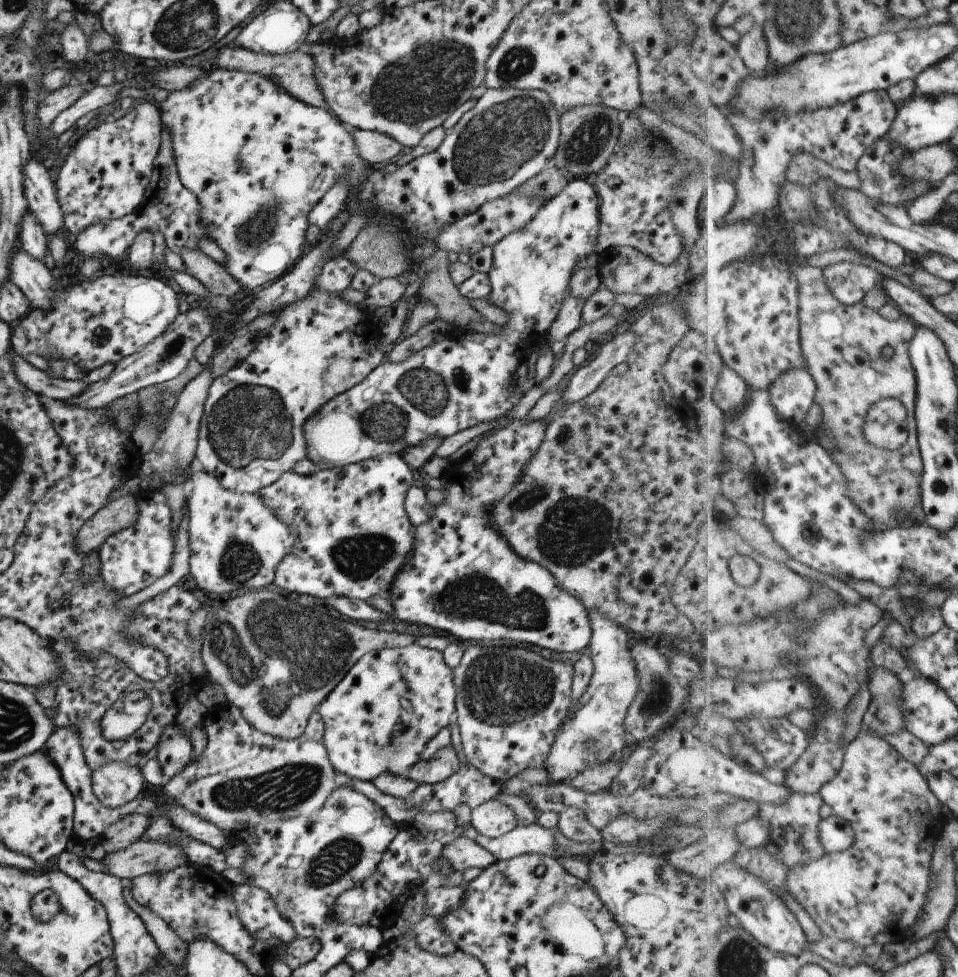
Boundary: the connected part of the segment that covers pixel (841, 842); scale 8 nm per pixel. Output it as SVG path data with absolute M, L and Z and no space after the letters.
M839 815L821 820L819 838L823 848L829 852L842 852L855 844L855 830Z

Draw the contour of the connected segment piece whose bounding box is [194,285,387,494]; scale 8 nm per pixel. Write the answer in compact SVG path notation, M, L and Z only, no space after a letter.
M315 286L309 288L309 292L305 296L301 296L299 300L295 300L293 304L287 304L283 308L275 308L269 314L275 314L273 324L269 324L265 330L260 332L259 341L255 344L249 354L241 360L239 364L231 366L227 372L223 372L221 376L212 380L207 390L205 404L203 404L203 412L198 428L198 440L194 451L194 457L201 464L203 471L207 472L219 482L221 488L238 494L257 493L259 489L273 484L278 480L283 472L293 470L295 464L303 458L307 459L307 448L305 448L305 436L303 436L303 424L315 416L319 412L319 408L323 408L323 404L327 404L329 400L337 397L339 394L346 392L349 388L356 386L362 382L379 364L385 360L387 348L381 344L381 332L377 324L373 324L370 314L359 308L359 304L353 304L343 300L339 295L342 292L321 292L315 290Z

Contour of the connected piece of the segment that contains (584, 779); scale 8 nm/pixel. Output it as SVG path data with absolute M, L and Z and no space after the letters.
M601 762L601 764L585 768L583 772L579 772L567 783L575 790L581 790L588 794L600 792L608 789L619 769L620 764L613 765L611 762Z

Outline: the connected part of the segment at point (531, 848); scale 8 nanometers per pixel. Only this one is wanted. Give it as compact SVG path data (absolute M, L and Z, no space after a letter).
M536 823L527 824L527 826L518 825L513 828L510 832L503 834L502 836L496 838L488 838L485 836L477 835L474 842L479 844L482 848L485 848L491 856L493 856L494 861L507 861L511 858L521 856L523 854L541 854L552 859L557 859L558 857L570 857L573 859L581 859L581 856L589 854L589 852L599 851L602 849L602 842L573 842L573 840L568 840L559 832L557 828L551 828L546 830Z

